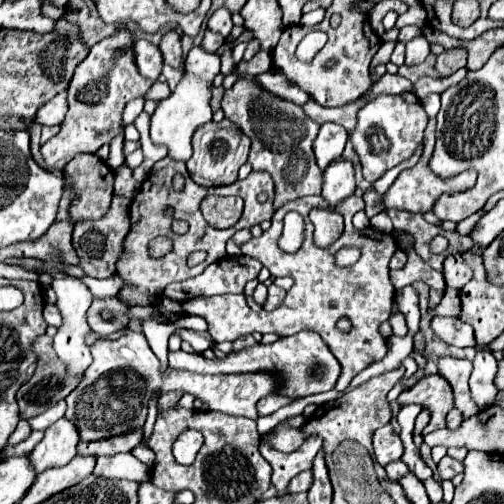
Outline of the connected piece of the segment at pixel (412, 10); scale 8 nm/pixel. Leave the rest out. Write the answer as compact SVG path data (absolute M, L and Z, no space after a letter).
M410 7L407 12L398 16L396 26L402 28L404 26L424 26L426 24L427 14L423 7Z

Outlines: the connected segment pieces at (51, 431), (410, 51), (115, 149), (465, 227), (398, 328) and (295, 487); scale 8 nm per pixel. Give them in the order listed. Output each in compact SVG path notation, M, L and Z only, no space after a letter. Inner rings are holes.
M60 418L58 422L54 422L46 430L42 442L30 454L30 460L36 468L36 472L40 474L48 468L68 464L70 458L76 456L78 442L80 442L78 428L70 420Z
M424 36L414 38L406 44L406 62L404 64L410 64L410 66L420 64L426 58L426 54L430 54L430 44L426 42L426 38Z
M116 137L110 143L109 158L106 163L111 170L116 170L125 161L125 156L123 153L123 142L116 141Z
M482 210L482 212L478 212L478 214L472 214L470 218L466 218L466 220L462 220L460 224L458 224L458 228L456 228L456 232L458 234L470 234L472 232L472 228L478 224L478 220L484 216L486 212Z
M400 312L390 318L390 326L392 326L392 334L396 334L396 336L406 336L408 334L404 314L400 314Z
M306 470L306 472L298 474L298 476L290 482L290 492L308 492L310 480L312 480L312 470Z

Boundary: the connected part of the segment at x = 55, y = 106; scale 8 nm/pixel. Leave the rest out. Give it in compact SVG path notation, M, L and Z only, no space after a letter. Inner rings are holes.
M60 92L38 110L34 122L42 124L42 126L58 126L58 124L62 124L64 116L66 116L66 110L68 110L66 92Z

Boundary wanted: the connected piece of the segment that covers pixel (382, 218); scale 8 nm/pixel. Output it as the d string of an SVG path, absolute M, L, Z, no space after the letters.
M384 212L372 216L372 218L370 218L370 226L372 226L374 230L378 230L378 232L388 232L388 234L394 232L394 228L392 228L392 220L390 220Z

